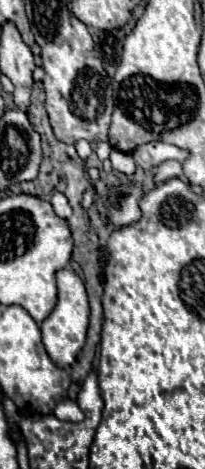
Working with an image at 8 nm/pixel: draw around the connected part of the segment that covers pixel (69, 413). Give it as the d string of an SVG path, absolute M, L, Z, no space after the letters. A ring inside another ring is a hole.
M64 398L64 400L60 400L60 402L56 404L54 416L56 416L58 420L68 420L68 422L82 422L82 420L84 420L84 414L82 414L82 410L78 408L78 404L76 404L74 400L68 400L68 398Z

